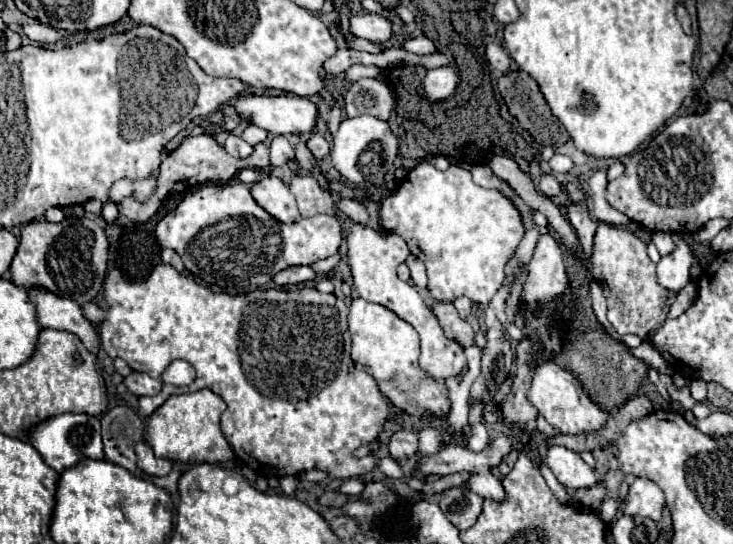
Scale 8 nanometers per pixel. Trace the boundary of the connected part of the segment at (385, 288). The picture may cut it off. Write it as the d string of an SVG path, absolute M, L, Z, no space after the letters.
M345 223L345 227L349 231L349 235L347 235L349 265L351 265L353 283L355 283L359 297L391 309L395 315L399 315L409 325L413 325L413 329L421 337L421 359L419 359L419 363L421 363L421 369L425 371L427 377L447 379L447 377L461 375L467 367L463 347L457 341L445 337L443 327L439 325L433 311L425 305L425 301L417 293L417 289L397 277L397 265L409 257L407 243L399 235L393 235L393 233L391 235L379 235L373 229L363 227L363 225Z

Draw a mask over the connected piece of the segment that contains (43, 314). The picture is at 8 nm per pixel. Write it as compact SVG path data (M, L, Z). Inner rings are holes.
M31 287L29 297L35 303L39 327L71 331L85 343L85 347L91 353L95 353L95 355L99 353L101 345L99 345L97 331L95 331L93 323L89 323L83 317L79 303L75 303L73 299L53 295L51 291L45 291L45 287Z

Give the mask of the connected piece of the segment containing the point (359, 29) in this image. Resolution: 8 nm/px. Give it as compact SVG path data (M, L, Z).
M365 13L365 15L355 15L351 19L351 31L361 37L361 39L367 39L371 43L377 43L377 45L383 45L391 39L393 35L393 29L391 29L391 23L381 17L381 15L373 15L373 13Z

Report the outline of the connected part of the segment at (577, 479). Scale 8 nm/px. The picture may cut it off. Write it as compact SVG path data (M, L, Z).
M559 445L549 447L545 463L549 465L549 469L557 477L557 481L571 491L591 489L597 485L595 471L581 459L579 453L571 451L567 447L559 447Z

